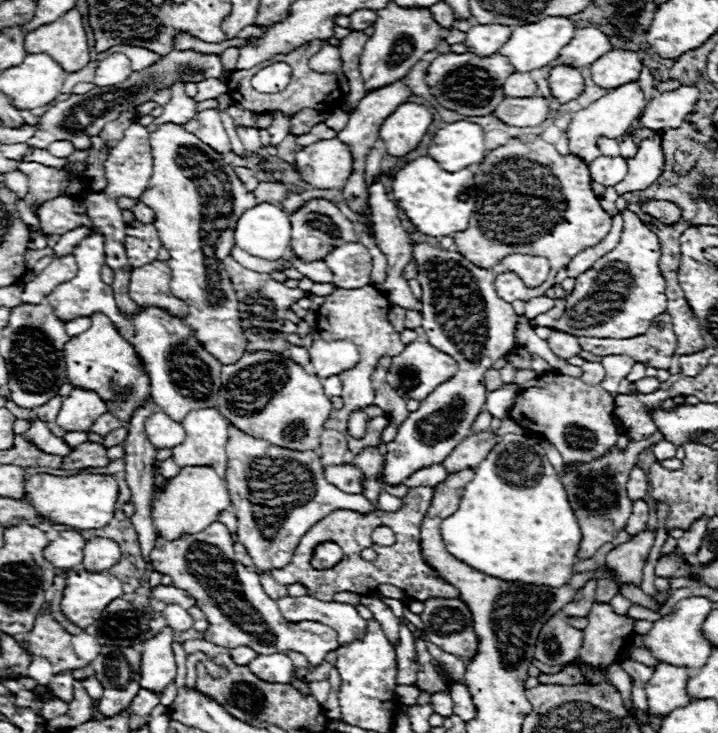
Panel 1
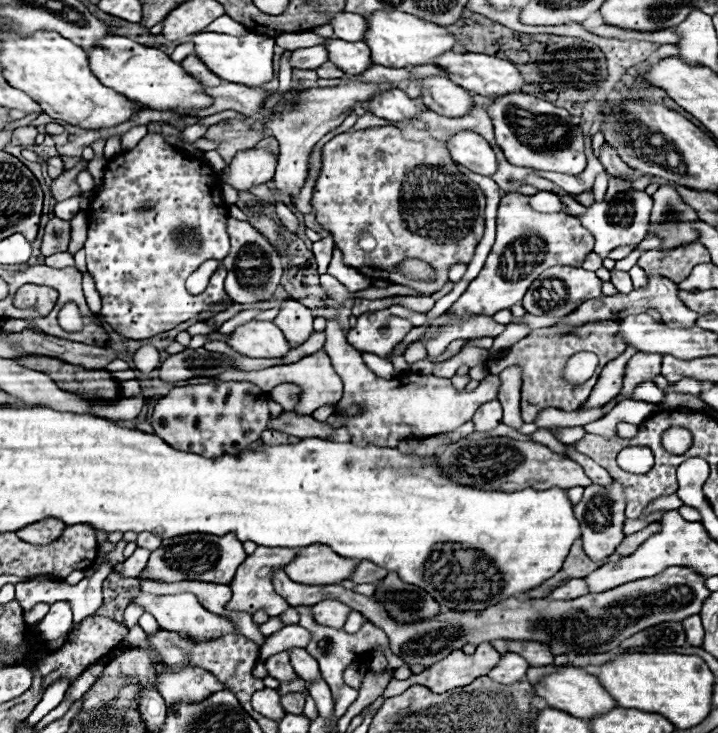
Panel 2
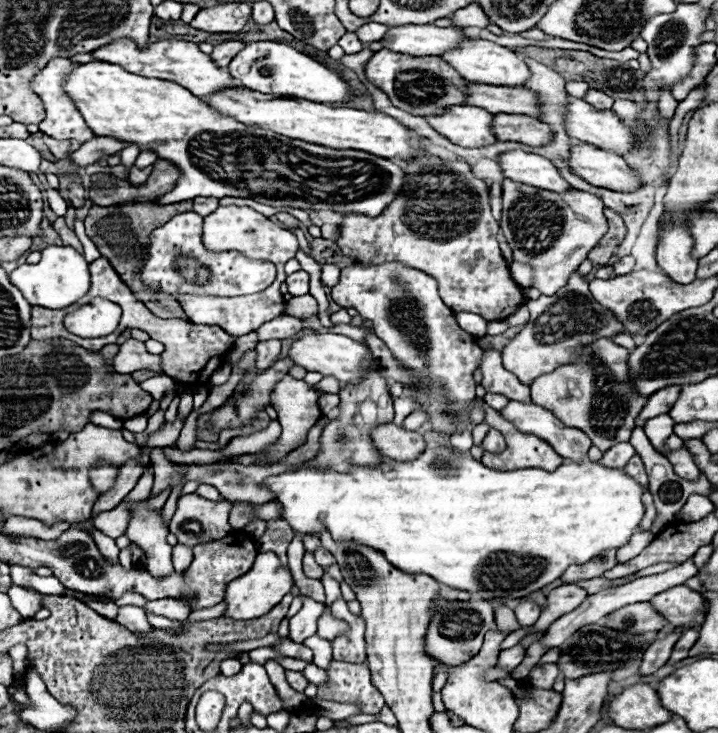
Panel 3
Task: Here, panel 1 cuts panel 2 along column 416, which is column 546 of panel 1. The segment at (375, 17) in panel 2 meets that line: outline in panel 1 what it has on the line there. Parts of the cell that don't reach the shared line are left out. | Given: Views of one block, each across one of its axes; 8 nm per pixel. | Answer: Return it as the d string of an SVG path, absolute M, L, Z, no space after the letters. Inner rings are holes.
M544 18L534 24L512 28L508 42L498 50L498 54L506 56L516 72L530 72L548 66L560 54L560 48L564 48L572 40L572 34L576 34L576 28L570 18Z

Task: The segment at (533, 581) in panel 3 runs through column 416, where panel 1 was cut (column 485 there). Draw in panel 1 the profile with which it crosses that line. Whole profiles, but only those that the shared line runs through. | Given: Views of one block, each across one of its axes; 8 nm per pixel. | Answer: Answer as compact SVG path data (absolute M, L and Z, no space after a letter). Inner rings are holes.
M506 434L474 472L472 482L464 488L460 508L442 522L442 538L448 552L474 570L494 578L552 588L564 586L572 578L572 566L578 560L576 550L580 544L580 528L568 504L566 490L540 444L528 436Z

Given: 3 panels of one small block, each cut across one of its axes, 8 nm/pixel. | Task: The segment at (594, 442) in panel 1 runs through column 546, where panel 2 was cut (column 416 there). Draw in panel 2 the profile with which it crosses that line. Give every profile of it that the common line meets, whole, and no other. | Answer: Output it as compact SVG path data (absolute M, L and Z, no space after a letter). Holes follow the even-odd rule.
M326 320L324 352L344 382L344 396L334 406L334 414L342 426L348 428L352 436L350 442L358 446L398 446L402 440L422 440L456 430L466 424L484 402L496 398L500 386L498 376L484 378L472 392L456 390L448 378L436 378L432 374L406 374L398 380L382 380L364 364L362 354L346 342L346 334L336 320ZM354 404L360 406L360 412L354 416L346 414L346 408Z

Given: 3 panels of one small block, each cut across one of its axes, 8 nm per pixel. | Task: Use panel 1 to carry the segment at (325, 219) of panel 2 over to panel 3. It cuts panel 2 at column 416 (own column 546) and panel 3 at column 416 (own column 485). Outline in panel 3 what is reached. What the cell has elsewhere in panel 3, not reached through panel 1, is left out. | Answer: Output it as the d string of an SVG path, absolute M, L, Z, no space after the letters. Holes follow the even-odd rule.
M420 154L420 156L416 156L414 160L408 162L408 166L404 168L404 172L406 172L406 178L404 178L402 192L398 194L398 200L394 200L378 218L368 218L368 216L360 216L360 214L344 214L344 222L340 224L340 238L336 240L338 246L340 246L340 250L346 256L354 258L358 264L364 264L364 266L366 264L380 264L380 262L402 262L406 266L424 270L426 274L430 274L430 276L434 276L438 280L440 296L442 296L444 304L450 306L452 310L458 310L458 312L474 312L474 314L480 314L488 322L492 322L492 320L504 320L510 314L514 314L516 308L524 302L524 296L522 296L522 288L514 282L514 278L510 274L510 268L508 268L508 262L502 258L502 252L498 248L498 240L496 240L498 224L496 224L496 220L490 214L488 186L480 178L474 178L474 174L470 172L470 166L466 162L456 160L456 162L448 162L448 166L446 166L438 156L432 156L432 154Z

